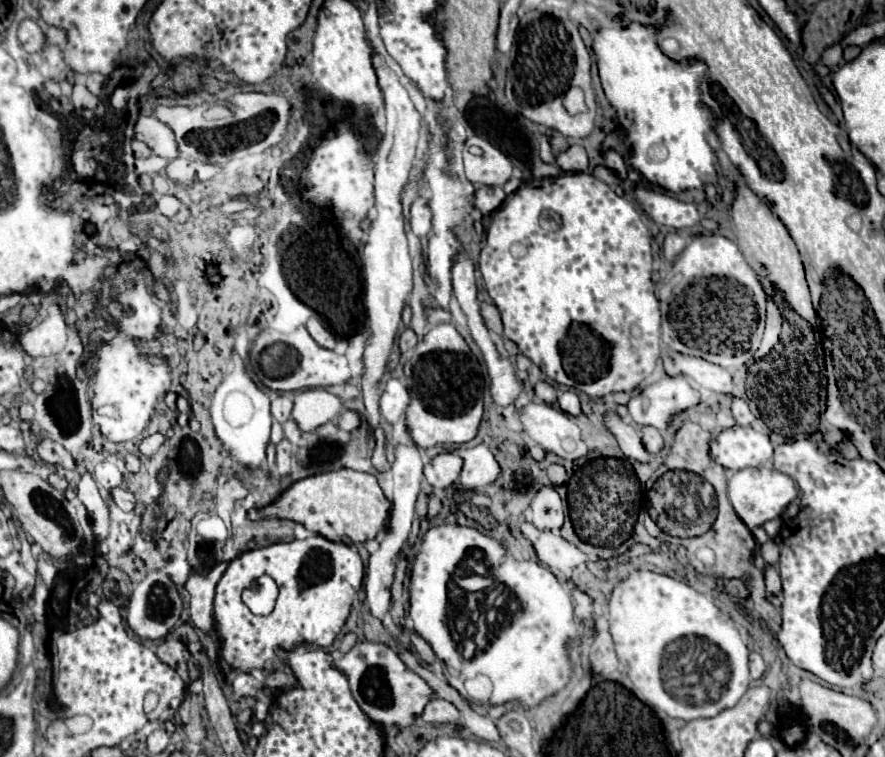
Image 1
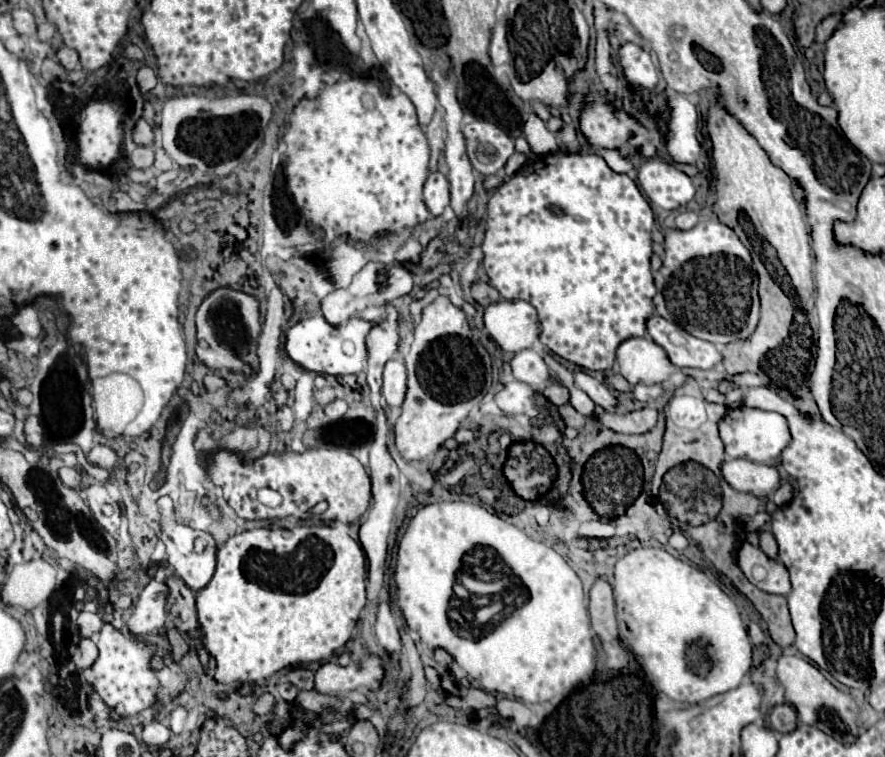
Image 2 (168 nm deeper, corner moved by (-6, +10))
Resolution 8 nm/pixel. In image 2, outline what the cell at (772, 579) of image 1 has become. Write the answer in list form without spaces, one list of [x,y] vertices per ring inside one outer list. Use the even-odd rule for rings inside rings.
[[[763,529],[763,531],[759,533],[759,547],[761,547],[771,559],[777,557],[777,541],[775,541],[775,537],[773,537],[773,533],[771,533],[769,529]]]

